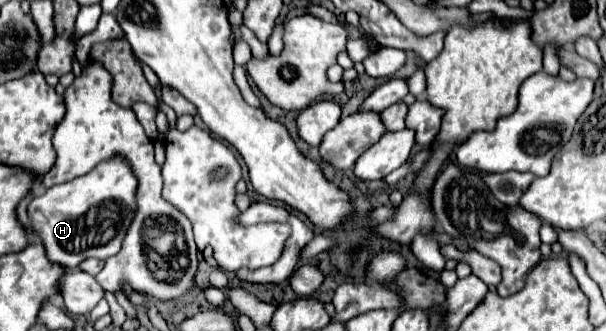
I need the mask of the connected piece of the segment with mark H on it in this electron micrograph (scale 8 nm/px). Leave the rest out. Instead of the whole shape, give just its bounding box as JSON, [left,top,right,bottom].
[28,157,138,271]

